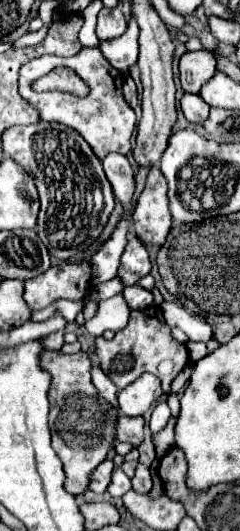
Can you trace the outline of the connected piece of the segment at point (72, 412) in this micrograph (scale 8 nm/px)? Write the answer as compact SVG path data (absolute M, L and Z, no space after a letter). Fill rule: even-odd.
M43 351L41 367L51 375L49 429L53 449L63 461L63 469L67 475L65 491L71 495L79 495L87 489L89 473L107 457L109 449L113 447L117 409L101 399L95 385L91 383L91 361L85 351L79 351L75 355L63 355L61 351Z

